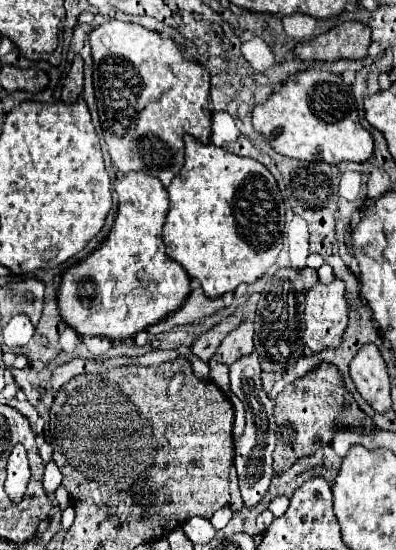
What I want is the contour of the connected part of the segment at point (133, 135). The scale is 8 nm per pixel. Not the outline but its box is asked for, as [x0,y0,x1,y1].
[88,21,210,187]

